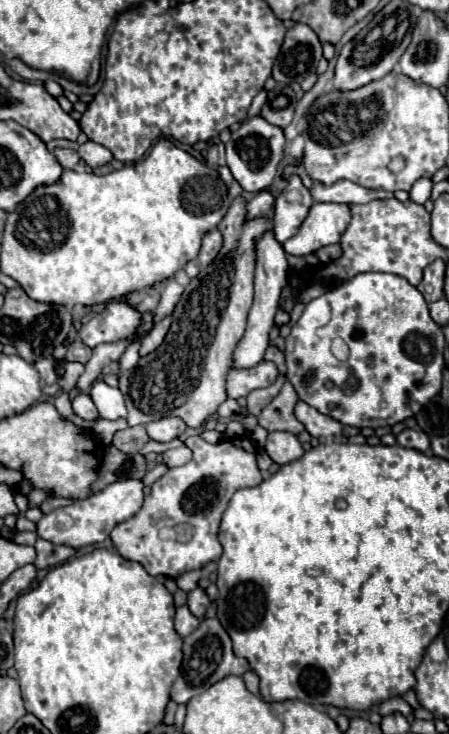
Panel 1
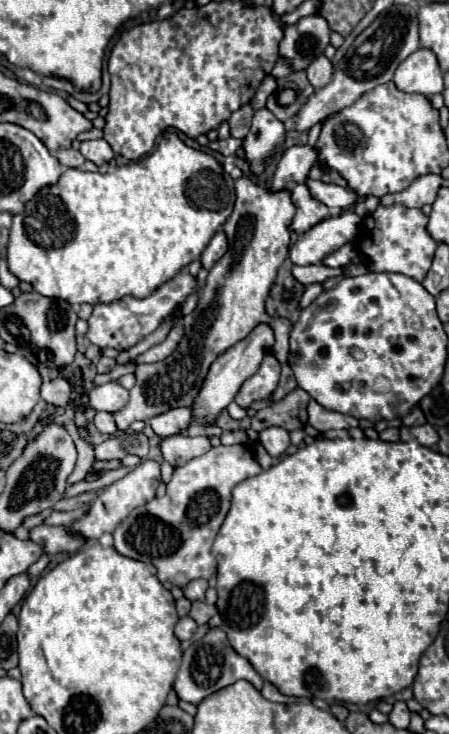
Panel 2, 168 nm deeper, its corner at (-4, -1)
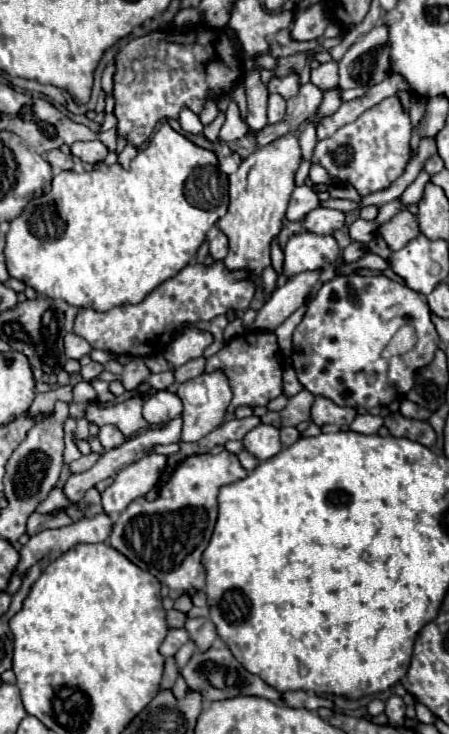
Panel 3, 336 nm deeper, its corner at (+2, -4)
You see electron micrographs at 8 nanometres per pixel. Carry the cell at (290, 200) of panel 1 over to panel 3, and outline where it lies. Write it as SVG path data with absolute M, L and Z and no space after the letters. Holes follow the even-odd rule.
M316 208L304 218L306 230L314 234L332 234L346 226L344 212L340 210L328 210L328 208Z

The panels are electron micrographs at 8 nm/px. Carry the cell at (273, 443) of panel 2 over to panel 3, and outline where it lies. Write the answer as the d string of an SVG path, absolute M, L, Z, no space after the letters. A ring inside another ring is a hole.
M258 424L254 430L250 430L242 438L242 444L244 444L244 448L256 460L272 458L274 454L278 454L278 450L282 450L280 436L278 436L278 428L274 428L270 424Z

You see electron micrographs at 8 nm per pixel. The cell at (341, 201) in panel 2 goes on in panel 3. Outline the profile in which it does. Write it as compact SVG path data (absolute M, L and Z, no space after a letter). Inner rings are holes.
M300 186L292 192L292 198L290 198L290 204L288 204L288 210L286 210L286 218L290 222L300 222L300 220L304 220L304 216L310 210L314 210L318 206L320 206L318 196L308 186Z

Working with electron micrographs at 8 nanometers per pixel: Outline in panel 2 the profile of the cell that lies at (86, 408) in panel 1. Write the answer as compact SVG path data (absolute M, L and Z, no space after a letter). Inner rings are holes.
M98 411L98 413L94 415L94 427L96 427L100 433L108 433L108 435L116 433L116 423L114 423L112 415L110 415L110 413L104 413L104 411Z

